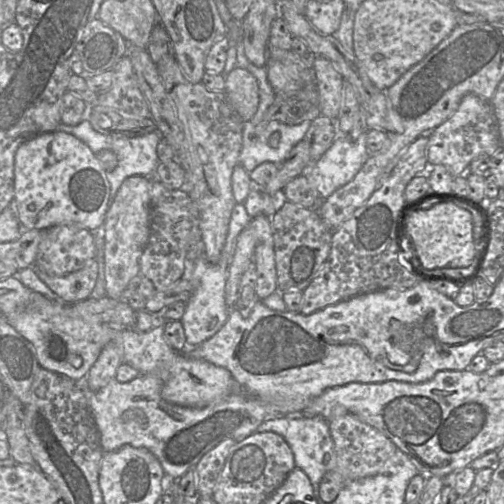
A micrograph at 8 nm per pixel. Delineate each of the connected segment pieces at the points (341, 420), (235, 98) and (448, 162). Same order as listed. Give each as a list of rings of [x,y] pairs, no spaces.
[[[346,413],[334,418],[328,421],[328,425],[334,442],[336,466],[322,478],[318,496],[324,502],[331,503],[352,481],[377,475],[384,463],[399,449],[383,433],[354,414]]]
[[[235,66],[225,75],[224,92],[241,119],[251,120],[259,106],[259,86],[254,75]]]
[[[468,94],[457,111],[429,133],[427,159],[431,166],[443,165],[454,177],[465,175],[470,163],[482,154],[492,155],[501,149],[497,120],[490,100]]]

